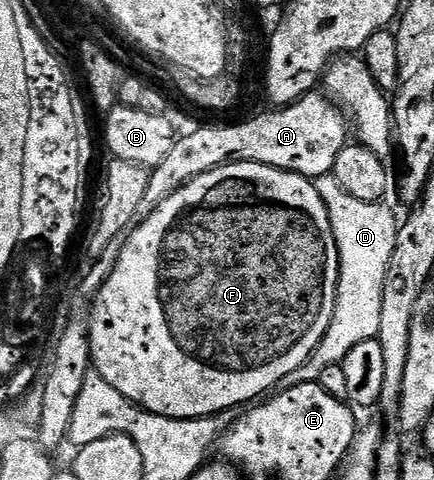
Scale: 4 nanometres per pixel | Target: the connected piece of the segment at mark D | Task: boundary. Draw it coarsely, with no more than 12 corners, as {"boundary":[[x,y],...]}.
{"boundary":[[314,179],[339,249],[329,332],[282,389],[318,382],[378,339],[400,223]]}

